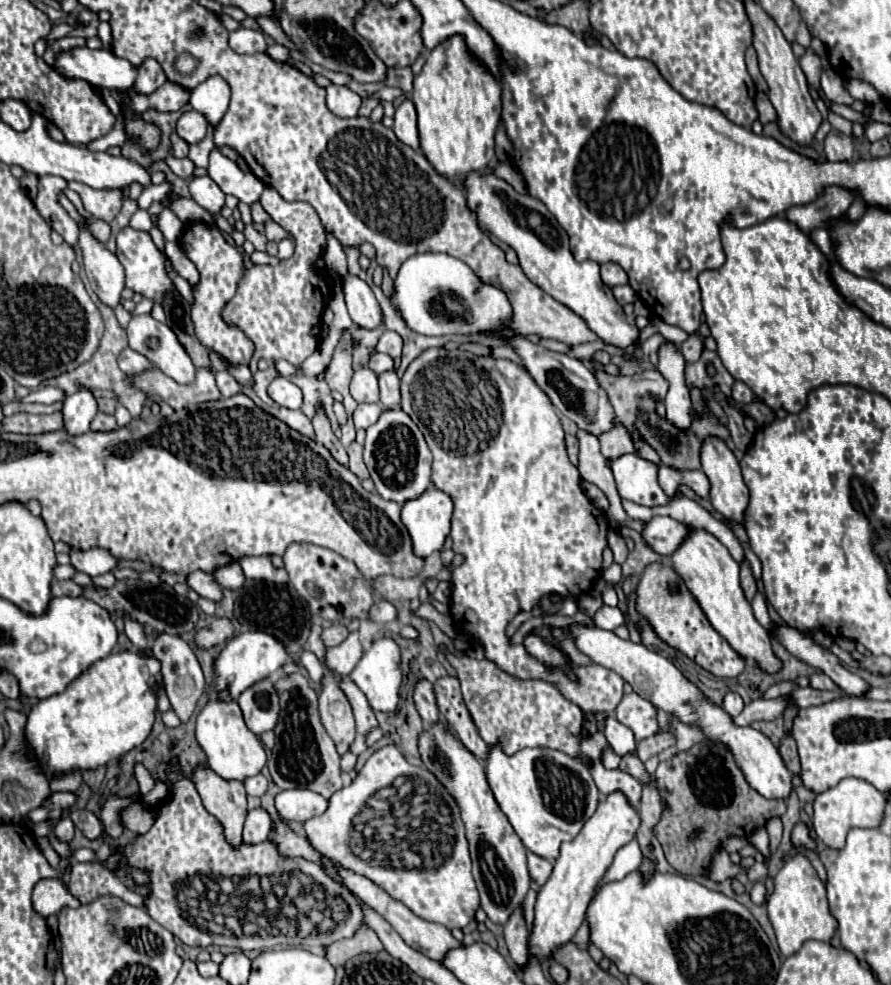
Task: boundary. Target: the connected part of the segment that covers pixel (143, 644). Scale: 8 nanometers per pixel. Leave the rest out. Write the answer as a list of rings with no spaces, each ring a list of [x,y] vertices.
[[[124,616],[124,624],[126,624],[126,636],[132,640],[132,644],[144,652],[144,654],[150,654],[150,648],[148,648],[148,640],[144,636],[144,630],[138,622],[134,622],[130,616]]]

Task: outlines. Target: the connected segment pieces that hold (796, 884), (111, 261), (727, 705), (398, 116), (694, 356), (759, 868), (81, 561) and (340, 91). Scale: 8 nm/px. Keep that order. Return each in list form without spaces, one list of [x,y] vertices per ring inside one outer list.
[[[802,854],[792,856],[780,872],[774,876],[774,892],[768,896],[768,918],[774,926],[780,950],[784,956],[790,956],[800,950],[806,940],[828,942],[836,932],[836,918],[828,910],[826,888],[812,868],[810,860]]]
[[[88,218],[78,224],[78,232],[78,246],[82,250],[84,270],[90,286],[104,304],[114,308],[120,302],[120,292],[124,290],[124,266],[120,264],[116,254],[112,254],[90,234]]]
[[[728,692],[728,694],[724,696],[724,710],[726,710],[730,716],[738,716],[738,714],[742,712],[742,708],[744,708],[744,702],[742,702],[740,694]]]
[[[404,100],[396,108],[392,130],[398,134],[398,138],[404,144],[408,144],[414,150],[420,150],[420,138],[418,138],[418,128],[416,128],[416,108],[412,100]]]
[[[688,334],[688,338],[682,342],[680,352],[684,354],[686,362],[696,362],[702,354],[702,338],[700,334]]]
[[[756,860],[756,862],[748,868],[748,878],[750,878],[750,882],[764,880],[766,876],[768,876],[768,868],[766,868],[766,862],[764,862],[764,860]]]
[[[92,548],[92,550],[72,550],[70,552],[72,566],[78,572],[86,572],[88,576],[100,576],[116,568],[118,558],[114,558],[110,552],[102,548]]]
[[[330,84],[326,88],[326,94],[328,94],[326,96],[326,104],[328,104],[332,114],[342,116],[342,118],[354,118],[358,114],[362,98],[356,92],[352,92],[350,88]]]

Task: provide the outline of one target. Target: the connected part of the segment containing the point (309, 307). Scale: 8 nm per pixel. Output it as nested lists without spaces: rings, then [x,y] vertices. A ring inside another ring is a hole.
[[[266,188],[260,204],[264,206],[264,210],[272,216],[274,222],[278,222],[282,228],[288,228],[288,232],[296,238],[296,252],[290,260],[280,260],[280,264],[270,266],[252,266],[244,272],[240,284],[238,284],[238,292],[236,296],[226,304],[224,308],[224,318],[226,322],[238,326],[244,330],[244,334],[256,344],[256,352],[254,358],[250,362],[250,370],[256,372],[256,362],[260,358],[264,360],[288,360],[290,364],[298,366],[302,364],[316,348],[318,348],[318,340],[310,336],[310,328],[320,322],[320,314],[324,310],[324,302],[328,302],[330,298],[330,282],[324,280],[324,274],[320,274],[314,268],[314,262],[324,254],[326,248],[326,238],[324,238],[324,228],[322,222],[316,214],[316,210],[308,204],[308,202],[286,202],[274,188]]]

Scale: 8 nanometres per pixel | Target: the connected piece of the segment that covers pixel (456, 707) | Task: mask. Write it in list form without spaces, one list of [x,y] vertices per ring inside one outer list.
[[[444,676],[434,682],[434,694],[436,704],[440,710],[440,716],[444,716],[458,738],[464,742],[464,746],[478,756],[480,760],[486,760],[488,756],[488,744],[480,738],[478,728],[474,726],[474,720],[470,718],[470,712],[466,710],[466,704],[462,700],[460,682],[454,676]]]

